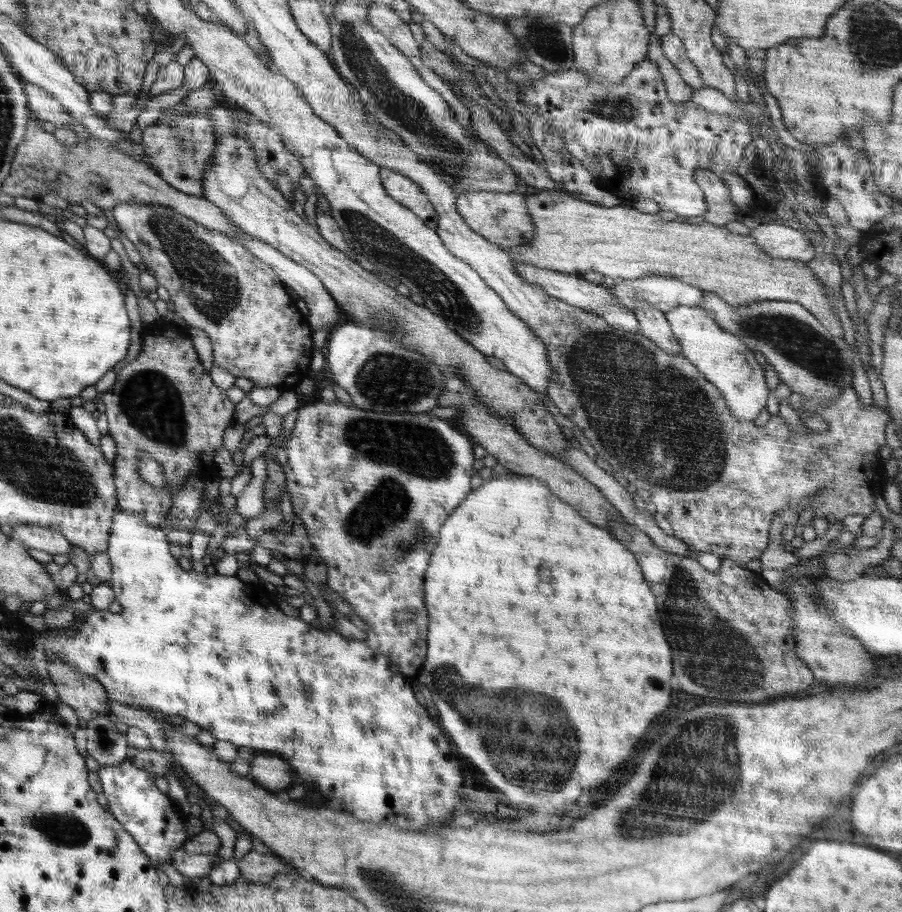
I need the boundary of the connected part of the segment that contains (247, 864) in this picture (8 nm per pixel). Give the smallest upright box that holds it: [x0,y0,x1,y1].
[226,815,296,884]

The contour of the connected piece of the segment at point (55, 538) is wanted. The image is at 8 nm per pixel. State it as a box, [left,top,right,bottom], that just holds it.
[7,524,71,554]

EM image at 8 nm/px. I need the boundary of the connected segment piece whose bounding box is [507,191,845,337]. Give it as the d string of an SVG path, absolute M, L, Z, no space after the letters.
M533 192L526 199L529 217L534 225L532 241L524 242L507 253L511 260L520 260L536 268L582 275L586 272L600 272L616 281L621 279L639 279L652 275L672 276L682 279L686 284L700 287L704 292L715 293L730 308L748 306L762 300L791 301L808 309L834 337L843 337L843 324L838 318L832 302L824 294L823 284L806 266L806 263L794 260L782 260L766 256L756 248L752 236L739 236L729 232L724 226L699 222L697 225L687 222L662 221L657 214L642 213L623 204L606 208L598 204L582 202L566 193Z

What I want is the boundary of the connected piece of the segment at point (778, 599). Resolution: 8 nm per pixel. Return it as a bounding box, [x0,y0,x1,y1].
[611,521,814,702]

